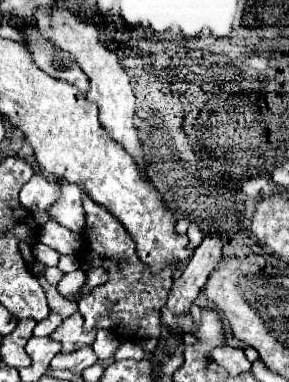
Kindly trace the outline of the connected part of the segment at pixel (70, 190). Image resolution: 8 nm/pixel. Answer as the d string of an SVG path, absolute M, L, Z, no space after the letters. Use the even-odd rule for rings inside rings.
M60 182L60 202L52 206L50 216L58 220L62 226L82 232L86 224L86 212L82 208L82 190L77 184Z

